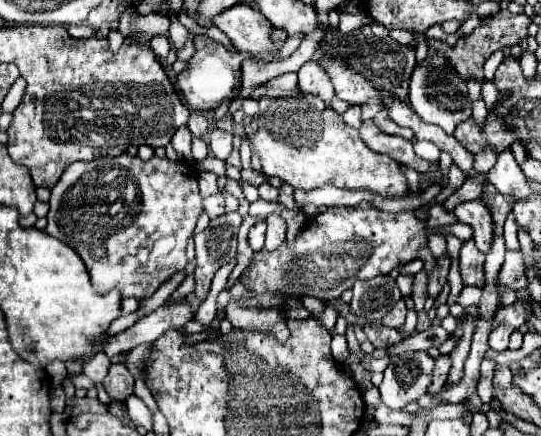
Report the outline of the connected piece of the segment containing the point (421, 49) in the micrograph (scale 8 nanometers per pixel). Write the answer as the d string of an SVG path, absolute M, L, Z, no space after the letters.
M412 32L414 35L417 46L416 46L416 64L422 64L424 61L424 58L426 58L428 54L428 46L426 42L426 36L423 34L420 34L418 32Z

